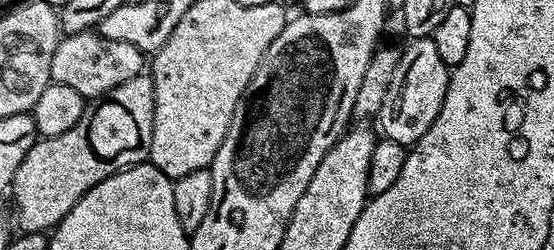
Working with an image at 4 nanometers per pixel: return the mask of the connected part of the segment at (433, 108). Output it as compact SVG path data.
M419 37L409 42L410 46L402 49L402 58L392 75L392 83L388 83L388 95L384 95L382 110L378 112L377 124L382 124L381 136L388 141L395 141L407 147L413 147L432 127L436 115L440 115L440 107L444 103L444 95L448 91L451 70L440 59L436 51L433 37Z

